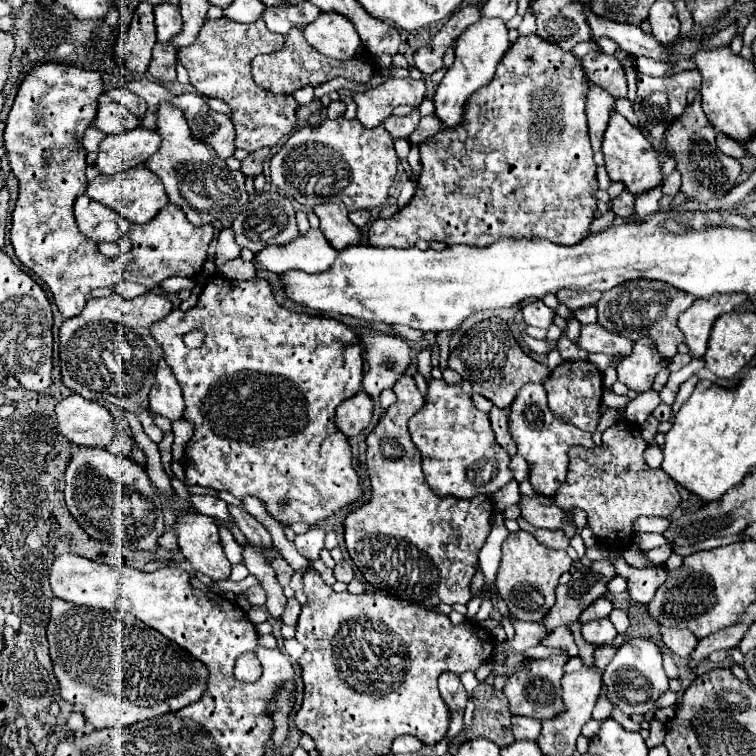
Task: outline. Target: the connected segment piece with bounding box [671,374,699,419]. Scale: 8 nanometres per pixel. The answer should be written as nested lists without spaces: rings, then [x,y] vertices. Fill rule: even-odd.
[[[694,374],[691,378],[689,378],[687,381],[685,381],[679,388],[677,397],[675,402],[672,404],[672,410],[674,413],[672,419],[675,417],[679,409],[681,408],[682,404],[687,401],[687,399],[690,397],[692,392],[694,391],[694,388],[696,384],[698,383],[698,377],[696,374]]]

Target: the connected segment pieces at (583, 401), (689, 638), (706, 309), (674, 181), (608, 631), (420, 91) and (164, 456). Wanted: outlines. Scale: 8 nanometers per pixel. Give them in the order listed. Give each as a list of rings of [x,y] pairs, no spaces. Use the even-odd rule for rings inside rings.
[[[576,360],[576,362],[562,362],[556,366],[550,374],[550,378],[544,382],[544,388],[548,392],[548,406],[550,410],[562,418],[564,422],[586,430],[586,432],[596,432],[600,424],[600,404],[602,404],[602,374],[600,370],[588,362],[588,360]]]
[[[660,626],[660,634],[664,644],[680,658],[688,658],[692,656],[692,648],[696,648],[698,638],[692,636],[692,632],[688,630],[680,630],[680,628],[664,628]]]
[[[726,294],[726,296],[710,296],[710,298],[704,298],[704,300],[696,300],[686,312],[682,312],[678,316],[678,328],[680,332],[684,334],[684,344],[688,346],[688,354],[692,358],[702,358],[704,352],[706,352],[706,346],[708,346],[708,334],[710,334],[710,328],[714,324],[714,320],[724,314],[724,312],[732,312],[738,304],[746,302],[748,298],[744,294]]]
[[[674,170],[674,172],[666,178],[666,182],[664,182],[664,186],[662,186],[662,192],[664,192],[664,194],[670,194],[670,196],[676,196],[678,190],[680,190],[680,174]]]
[[[608,618],[582,624],[582,638],[588,644],[610,644],[616,636],[618,634],[616,634],[616,630]]]
[[[388,78],[384,84],[380,84],[378,88],[372,88],[368,90],[366,94],[354,94],[354,92],[348,92],[354,96],[356,104],[358,104],[358,114],[356,118],[366,126],[366,128],[374,128],[378,124],[382,124],[396,106],[420,106],[420,102],[424,100],[424,82],[422,80],[412,80],[412,78]]]
[[[168,432],[164,434],[162,442],[158,445],[161,454],[161,462],[164,466],[165,472],[167,473],[170,479],[172,479],[172,476],[174,476],[170,468],[173,441],[174,441],[174,434],[172,432],[170,433]]]

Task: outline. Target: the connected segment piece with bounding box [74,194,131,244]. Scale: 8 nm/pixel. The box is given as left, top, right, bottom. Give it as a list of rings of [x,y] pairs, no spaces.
[[[86,194],[78,196],[74,204],[74,216],[82,234],[94,242],[116,242],[120,236],[127,234],[130,222],[122,216],[116,216],[112,208],[96,204]]]

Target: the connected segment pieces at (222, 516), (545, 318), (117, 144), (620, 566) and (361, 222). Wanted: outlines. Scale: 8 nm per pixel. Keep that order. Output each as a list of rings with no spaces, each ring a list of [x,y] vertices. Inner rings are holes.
[[[194,494],[190,496],[190,500],[192,500],[192,506],[200,514],[206,514],[206,516],[218,520],[220,524],[232,522],[232,516],[230,516],[224,500],[218,500],[218,498],[212,498],[212,496],[194,496]]]
[[[534,300],[534,302],[530,302],[530,304],[526,304],[522,308],[522,314],[524,314],[524,322],[528,326],[536,326],[536,328],[548,330],[548,326],[552,324],[554,310],[548,308],[542,300]]]
[[[138,126],[124,134],[108,134],[100,142],[96,166],[102,174],[118,174],[138,164],[144,164],[160,148],[156,130]]]
[[[616,556],[616,574],[628,582],[628,592],[632,600],[640,604],[648,604],[654,598],[654,592],[666,582],[668,570],[664,566],[652,568],[632,568],[622,556]]]
[[[356,210],[356,212],[350,212],[350,220],[360,228],[360,230],[366,230],[370,226],[370,210]]]

